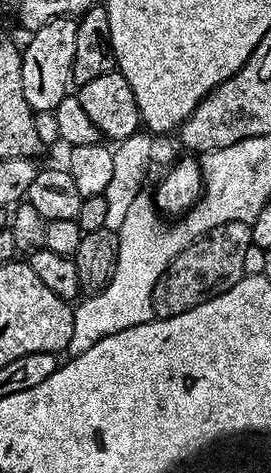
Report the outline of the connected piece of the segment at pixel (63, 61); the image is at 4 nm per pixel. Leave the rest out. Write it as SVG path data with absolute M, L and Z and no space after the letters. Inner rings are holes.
M56 16L51 22L32 29L29 45L21 53L23 74L23 98L34 113L53 112L63 98L70 95L75 62L75 34L77 20L67 16Z

